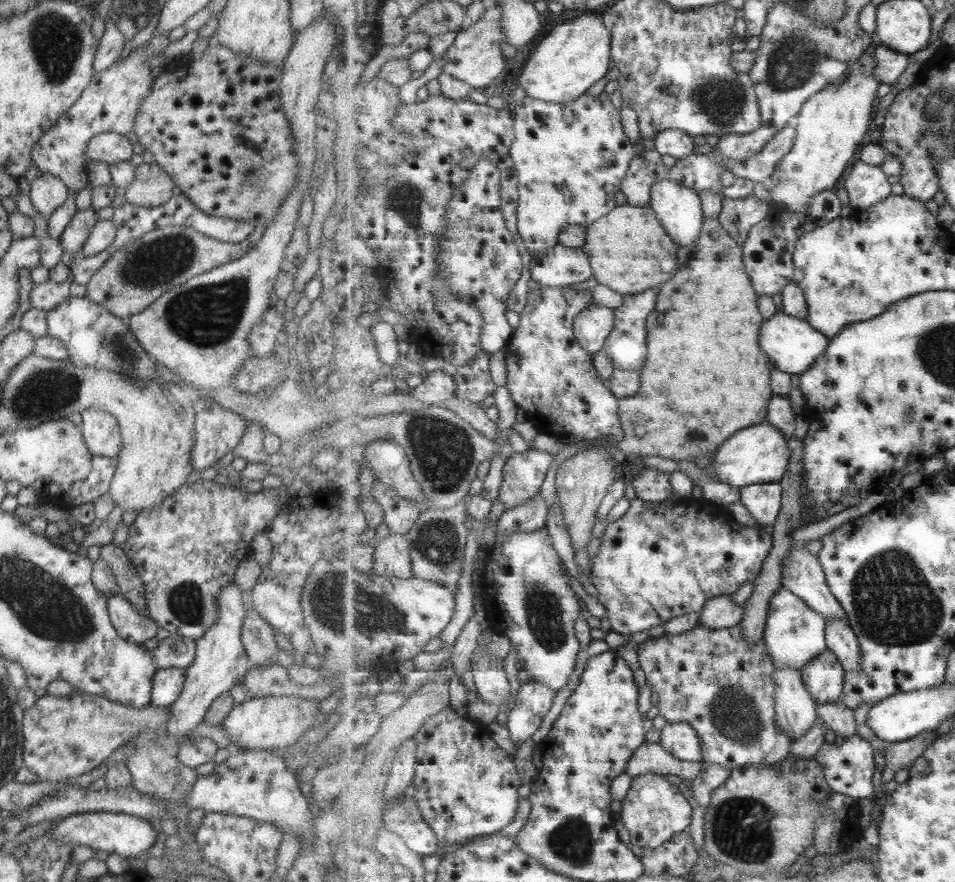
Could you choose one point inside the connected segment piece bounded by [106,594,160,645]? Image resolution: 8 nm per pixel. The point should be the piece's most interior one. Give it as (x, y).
(128, 624)

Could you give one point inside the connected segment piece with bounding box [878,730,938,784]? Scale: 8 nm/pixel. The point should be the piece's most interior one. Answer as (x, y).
(899, 756)

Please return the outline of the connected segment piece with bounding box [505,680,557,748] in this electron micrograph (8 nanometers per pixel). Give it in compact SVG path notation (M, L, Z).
M529 681L520 685L516 695L515 706L508 712L506 727L510 730L511 740L517 744L525 744L543 724L543 718L549 714L557 698L557 690Z

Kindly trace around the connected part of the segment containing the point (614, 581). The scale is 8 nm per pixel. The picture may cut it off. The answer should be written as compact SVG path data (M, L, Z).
M638 496L630 502L626 514L604 529L597 556L592 558L589 572L614 633L633 635L644 630L647 632L653 626L663 626L672 618L701 612L708 600L735 594L747 581L754 582L759 578L763 564L770 556L775 528L743 526L736 522L733 514L724 506L713 504L708 499L707 508L701 500L691 500L691 508L687 504L679 504L675 510L661 509L656 504L647 506Z

